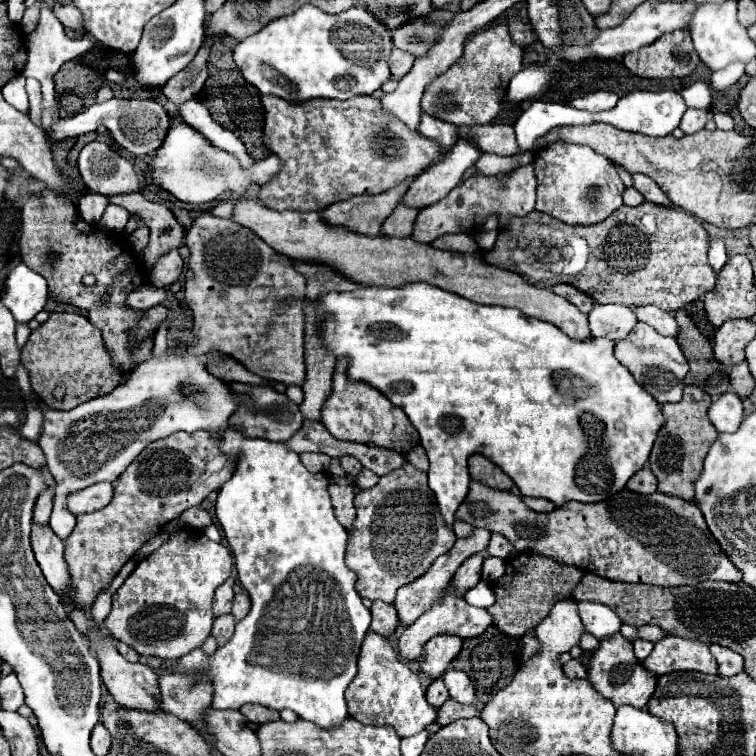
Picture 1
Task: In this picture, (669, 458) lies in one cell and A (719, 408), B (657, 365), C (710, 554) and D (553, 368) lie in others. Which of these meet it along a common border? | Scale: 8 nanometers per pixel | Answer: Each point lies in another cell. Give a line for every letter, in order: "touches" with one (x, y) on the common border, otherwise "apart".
A: touches (709, 418)
B: touches (676, 401)
C: touches (674, 496)
D: touches (657, 434)

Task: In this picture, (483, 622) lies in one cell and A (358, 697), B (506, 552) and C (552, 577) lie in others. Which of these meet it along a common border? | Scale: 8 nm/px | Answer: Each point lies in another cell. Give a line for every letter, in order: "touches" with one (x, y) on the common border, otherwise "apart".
A: touches (398, 654)
B: apart
C: touches (491, 615)

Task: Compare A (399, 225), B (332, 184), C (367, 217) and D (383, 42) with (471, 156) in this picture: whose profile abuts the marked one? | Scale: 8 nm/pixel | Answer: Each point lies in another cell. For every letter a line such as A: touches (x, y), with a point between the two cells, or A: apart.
A: touches (409, 206)
B: touches (430, 165)
C: touches (407, 190)
D: apart

